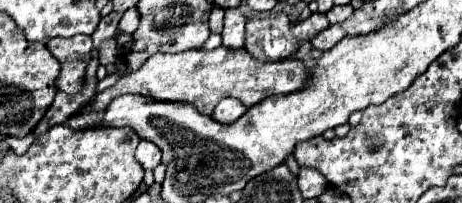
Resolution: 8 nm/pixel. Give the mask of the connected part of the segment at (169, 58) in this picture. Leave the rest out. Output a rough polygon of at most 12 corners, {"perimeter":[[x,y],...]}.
{"perimeter":[[246,48],[154,54],[96,94],[72,130],[94,128],[120,94],[190,102],[304,88],[304,60],[260,62]]}

